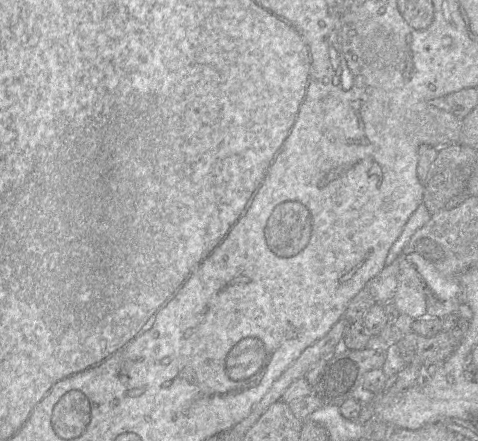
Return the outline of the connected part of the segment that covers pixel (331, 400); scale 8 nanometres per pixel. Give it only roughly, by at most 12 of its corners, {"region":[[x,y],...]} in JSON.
{"region":[[340,347],[311,387],[322,406],[356,398],[384,348]]}

